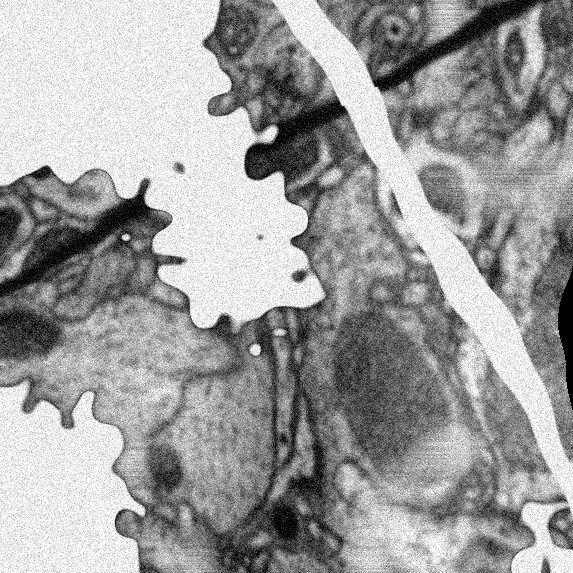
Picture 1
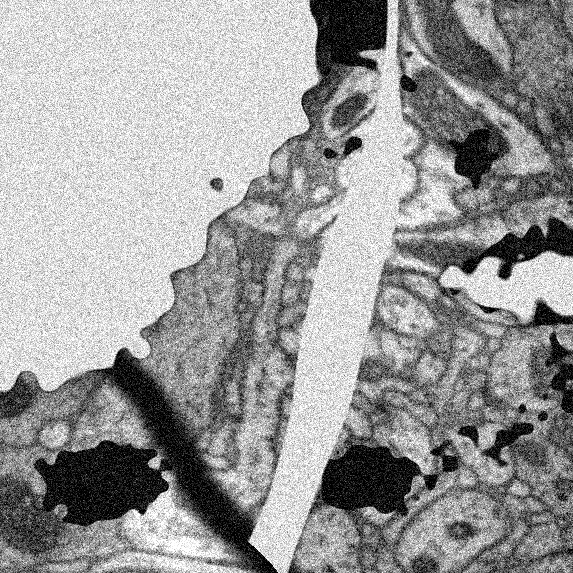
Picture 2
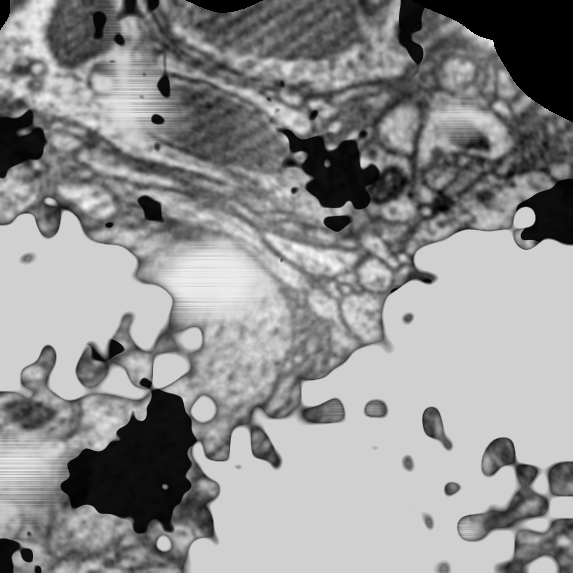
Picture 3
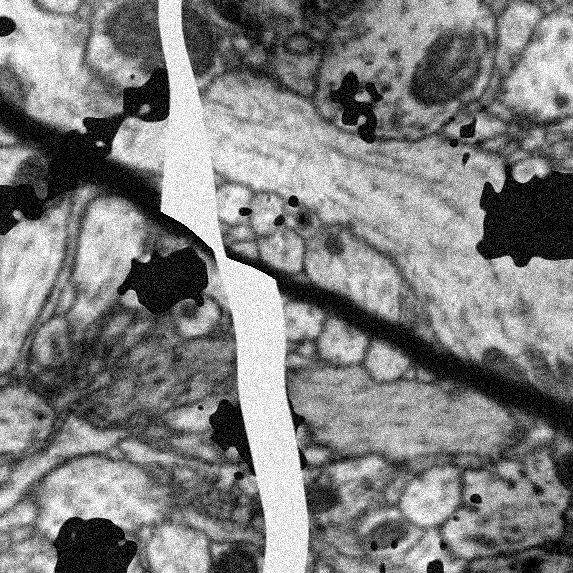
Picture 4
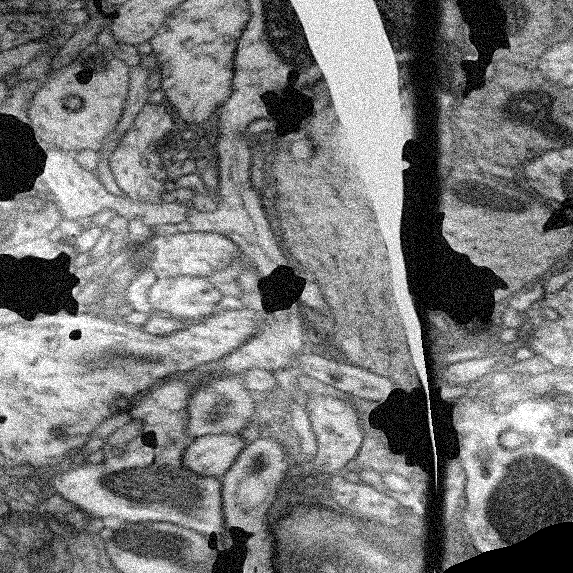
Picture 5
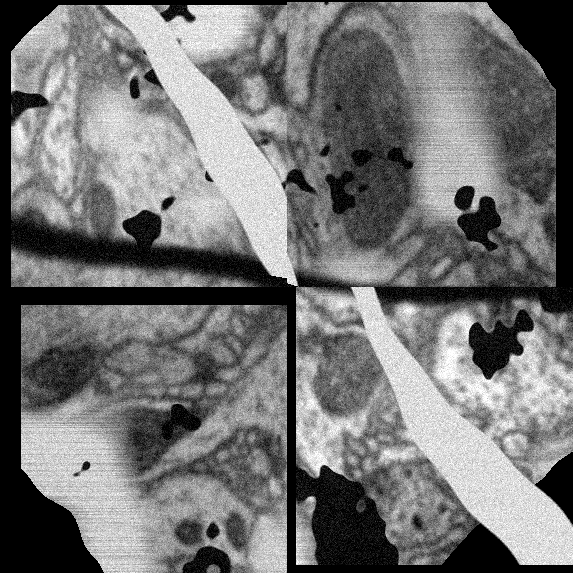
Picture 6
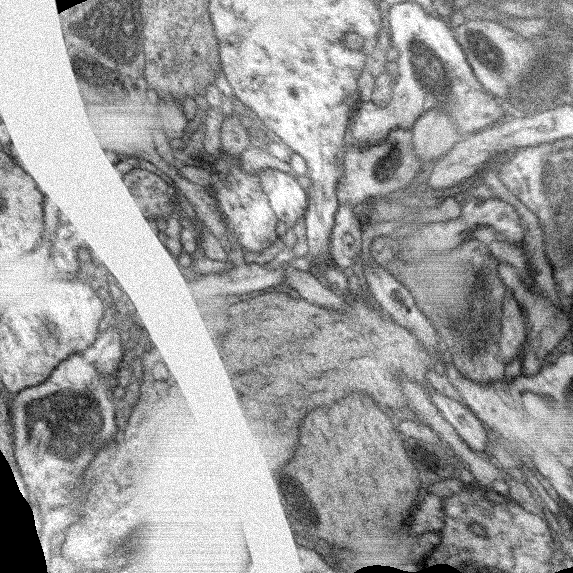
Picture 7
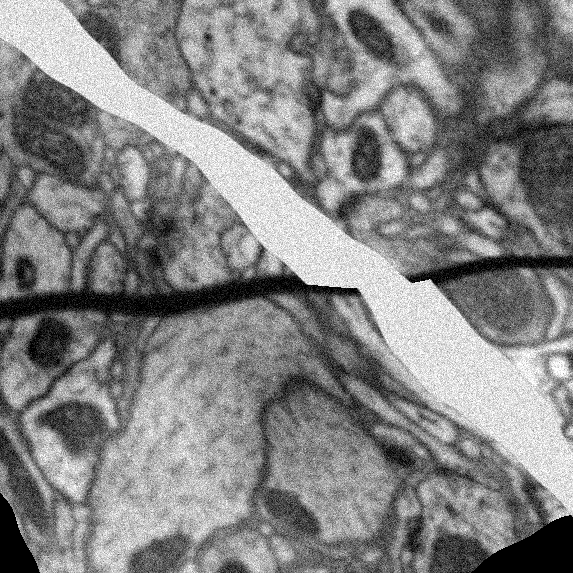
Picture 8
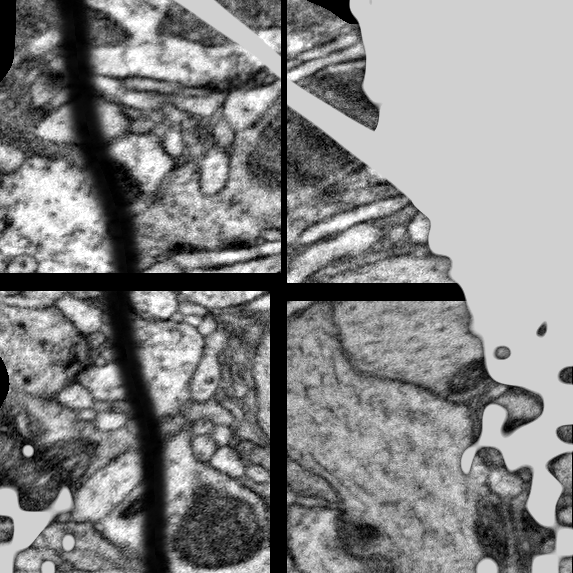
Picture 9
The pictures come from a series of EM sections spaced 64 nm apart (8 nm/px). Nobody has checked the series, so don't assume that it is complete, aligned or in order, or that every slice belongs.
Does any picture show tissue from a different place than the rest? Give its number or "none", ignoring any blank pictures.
4

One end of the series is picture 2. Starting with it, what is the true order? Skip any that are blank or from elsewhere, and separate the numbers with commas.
2, 5, 7, 8, 3, 9, 6, 1

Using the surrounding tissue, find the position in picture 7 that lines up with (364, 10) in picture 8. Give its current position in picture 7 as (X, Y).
(423, 33)

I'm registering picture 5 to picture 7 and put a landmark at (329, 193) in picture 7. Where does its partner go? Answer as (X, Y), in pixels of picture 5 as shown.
(214, 346)

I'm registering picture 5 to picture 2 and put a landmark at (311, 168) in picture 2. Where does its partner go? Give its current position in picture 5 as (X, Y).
(278, 407)

